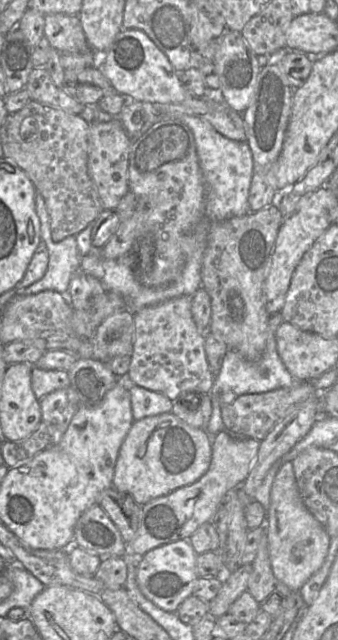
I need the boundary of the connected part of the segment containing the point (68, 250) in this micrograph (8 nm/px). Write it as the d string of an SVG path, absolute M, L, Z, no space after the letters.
M35 189L35 210L40 220L40 236L48 251L48 266L44 276L32 285L20 290L17 295L37 294L45 290L57 291L67 297L70 281L80 270L81 256L76 235L54 242L51 236L51 221L42 195Z

